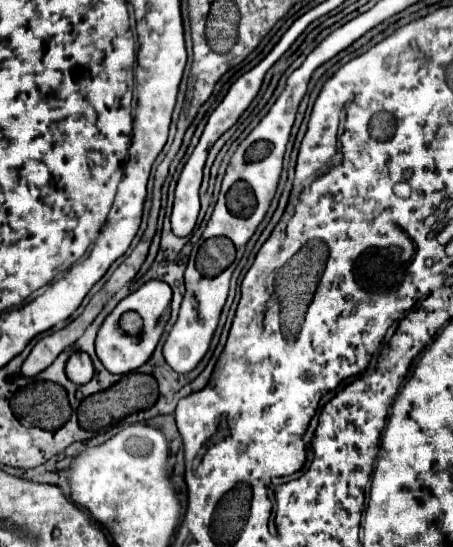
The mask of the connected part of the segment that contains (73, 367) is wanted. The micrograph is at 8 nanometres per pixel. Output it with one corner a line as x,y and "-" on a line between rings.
76,350
70,358
68,358
68,364
66,364
66,376
76,382
76,384
84,384
92,378
94,374
94,366
92,366
92,360
86,352
80,352

